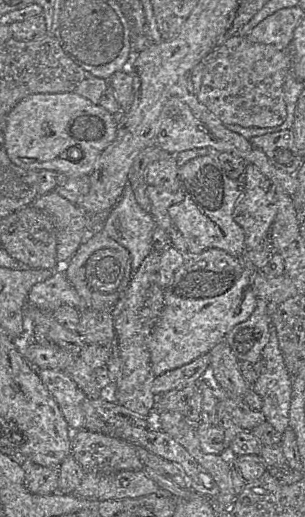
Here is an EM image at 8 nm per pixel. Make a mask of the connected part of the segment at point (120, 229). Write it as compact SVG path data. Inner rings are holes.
M127 182L122 197L98 229L128 250L133 277L143 260L154 250L152 237L156 227L153 216L140 207Z

